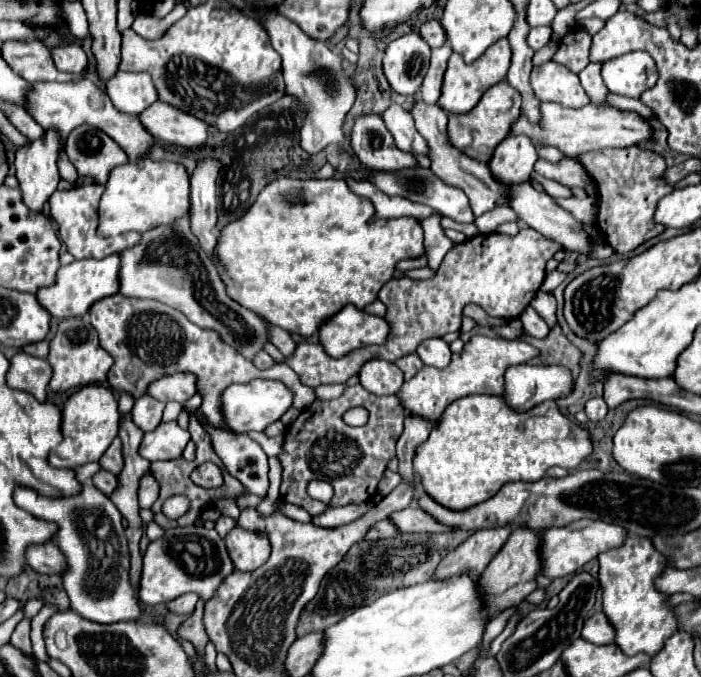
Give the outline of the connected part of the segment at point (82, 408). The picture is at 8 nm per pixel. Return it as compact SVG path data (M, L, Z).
M101 384L83 386L75 394L71 394L61 408L63 440L57 446L57 450L49 454L47 460L55 468L77 468L87 462L97 462L107 450L107 446L113 442L117 432L119 432L119 412L113 392Z

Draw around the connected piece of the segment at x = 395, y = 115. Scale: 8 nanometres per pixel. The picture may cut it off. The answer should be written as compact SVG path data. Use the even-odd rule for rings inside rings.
M389 106L383 114L381 114L385 126L389 128L389 132L395 138L397 148L405 150L405 152L419 152L419 154L427 154L427 142L425 138L415 130L415 122L411 118L411 112L401 108L401 106Z

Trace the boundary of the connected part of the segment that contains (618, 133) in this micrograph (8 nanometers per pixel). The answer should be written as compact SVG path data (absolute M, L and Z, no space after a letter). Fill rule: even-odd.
M543 102L541 104L541 116L543 116L541 124L531 124L525 116L521 116L513 124L511 134L527 134L531 140L541 140L547 146L559 148L569 158L575 158L575 156L589 152L589 150L641 146L643 142L649 142L653 136L653 128L649 126L649 122L641 114L611 108L611 106L589 104L585 108L573 110L573 108L553 104L553 102Z

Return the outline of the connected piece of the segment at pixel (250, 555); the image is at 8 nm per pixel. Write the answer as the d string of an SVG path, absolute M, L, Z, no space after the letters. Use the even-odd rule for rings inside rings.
M235 526L227 534L225 544L227 544L227 552L231 554L231 562L239 572L247 572L263 566L271 554L271 546L265 536L257 536L255 532L249 532L239 526Z

